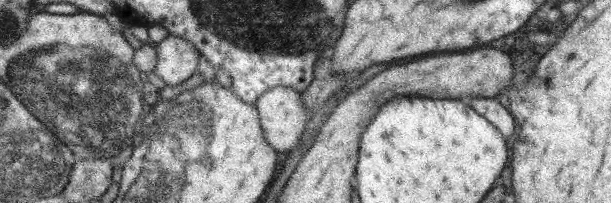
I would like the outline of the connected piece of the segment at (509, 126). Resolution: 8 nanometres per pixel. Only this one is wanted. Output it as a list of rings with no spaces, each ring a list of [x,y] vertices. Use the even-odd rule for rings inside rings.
[[[474,97],[470,107],[481,114],[486,120],[492,122],[496,130],[505,138],[512,136],[516,128],[516,119],[510,113],[507,102],[494,102],[494,100]]]

